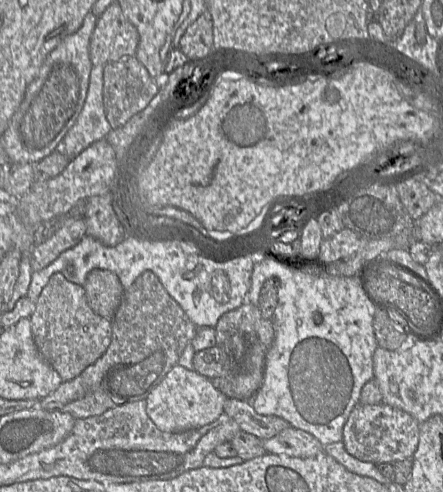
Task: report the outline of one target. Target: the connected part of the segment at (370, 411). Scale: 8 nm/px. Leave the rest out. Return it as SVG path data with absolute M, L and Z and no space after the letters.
M380 403L357 404L343 428L343 439L347 452L364 462L395 463L411 459L419 442L420 423L402 409Z

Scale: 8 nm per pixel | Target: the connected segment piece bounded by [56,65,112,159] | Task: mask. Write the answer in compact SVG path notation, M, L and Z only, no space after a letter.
M92 65L83 108L56 148L69 159L76 157L92 143L105 139L112 130L103 105L103 72L104 65Z

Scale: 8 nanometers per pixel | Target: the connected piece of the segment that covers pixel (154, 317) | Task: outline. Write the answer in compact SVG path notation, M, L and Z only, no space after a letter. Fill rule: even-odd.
M145 271L124 290L123 299L112 319L112 339L104 354L75 378L63 381L56 390L39 400L38 406L48 411L67 412L76 419L81 419L100 415L125 403L146 400L172 367L178 364L179 358L198 329L168 294L158 277L152 271Z

